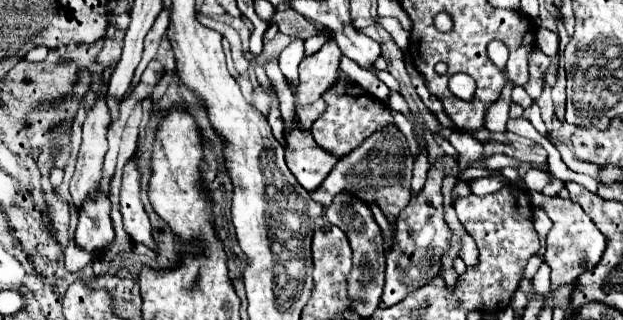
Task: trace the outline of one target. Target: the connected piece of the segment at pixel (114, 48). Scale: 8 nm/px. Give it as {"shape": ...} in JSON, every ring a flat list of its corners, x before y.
{"shape":[[117,31,115,35,107,35,105,37,105,47,103,47,103,51,99,53,99,57,97,57,97,63,105,69,105,67,109,67,113,61,117,61,119,57,121,57,121,45,123,45,123,31]]}

